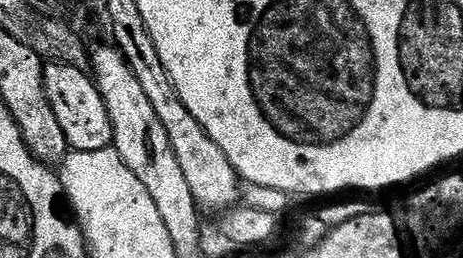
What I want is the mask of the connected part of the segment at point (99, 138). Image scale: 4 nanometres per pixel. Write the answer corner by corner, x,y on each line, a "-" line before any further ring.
66,61
59,62
50,63
45,68
46,82
49,84
51,103
59,117
67,144
76,151
100,150
111,146
114,140
112,125
96,83
83,70
70,66

